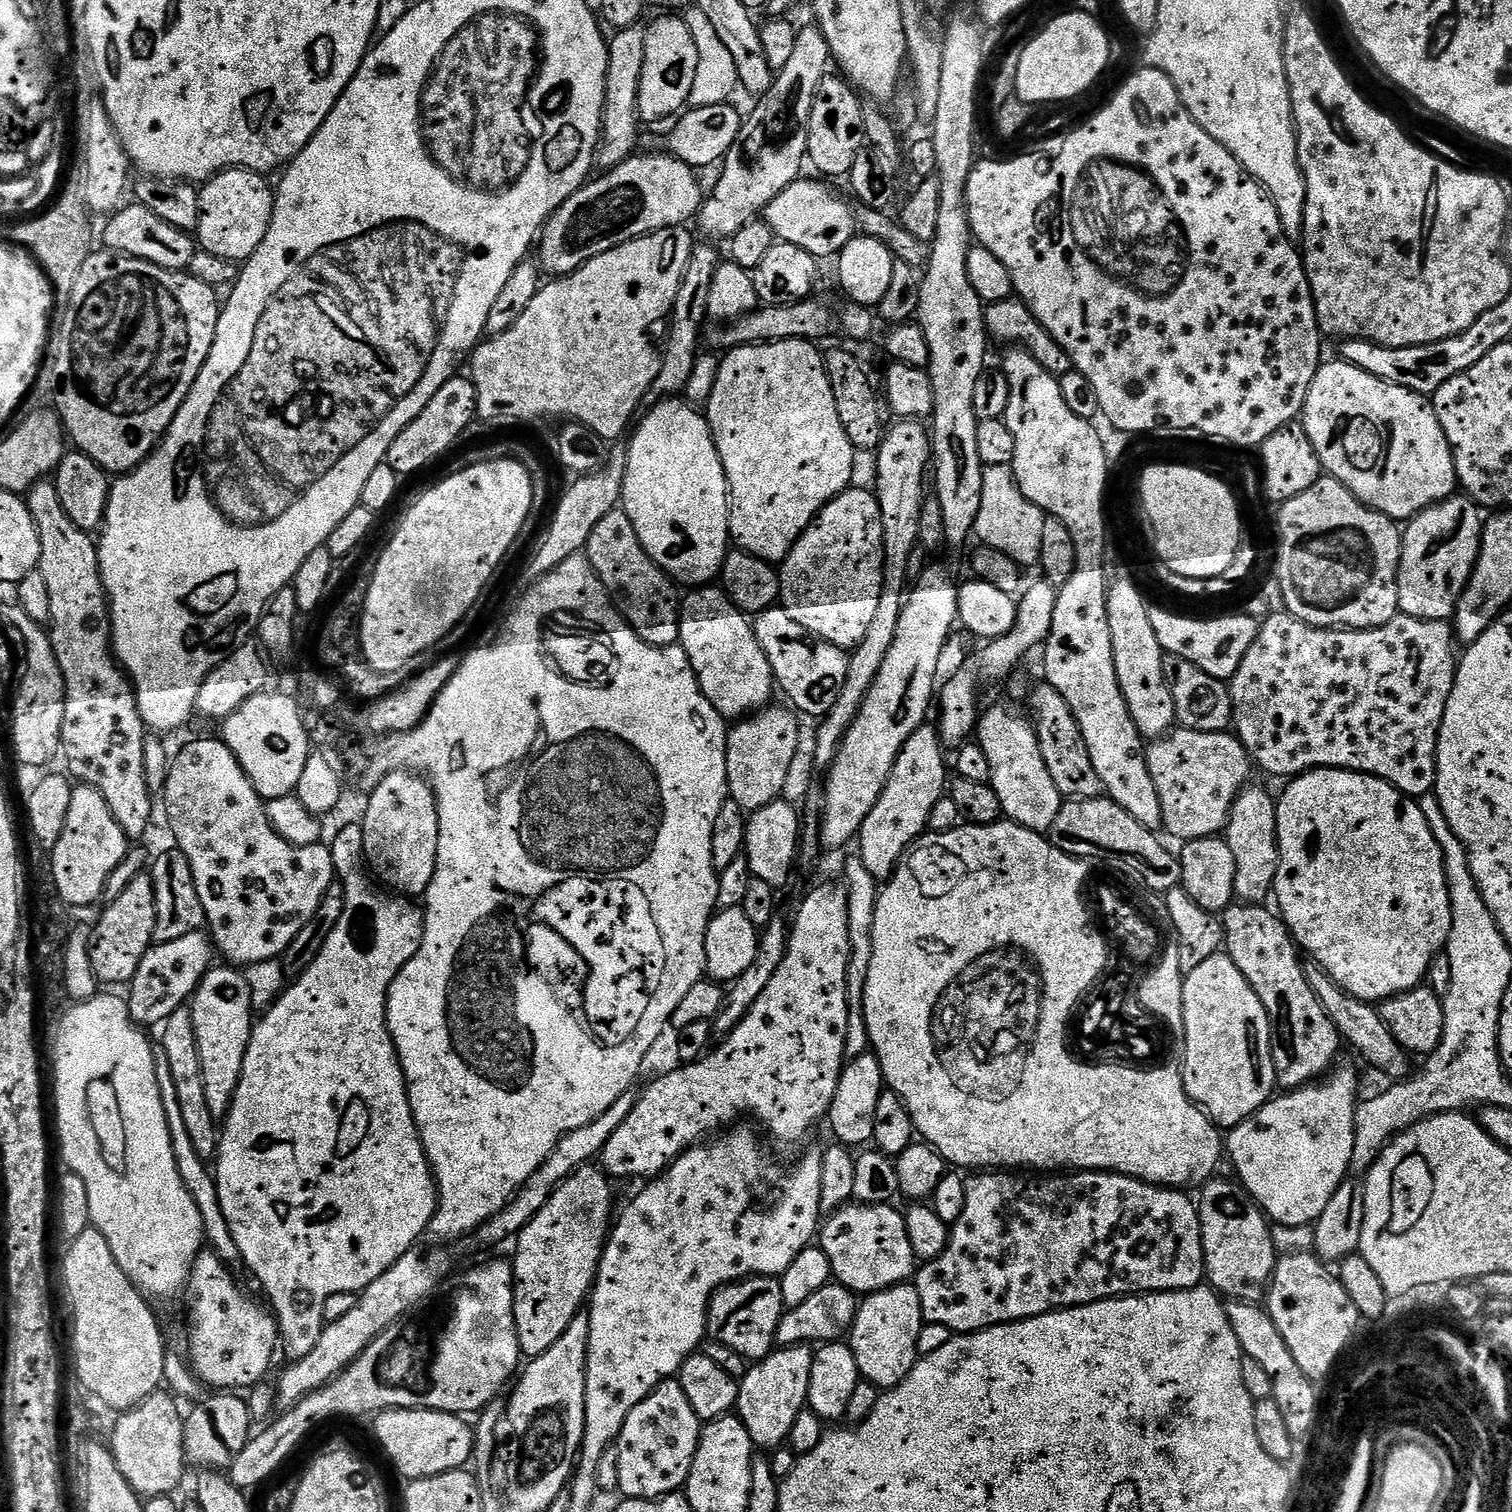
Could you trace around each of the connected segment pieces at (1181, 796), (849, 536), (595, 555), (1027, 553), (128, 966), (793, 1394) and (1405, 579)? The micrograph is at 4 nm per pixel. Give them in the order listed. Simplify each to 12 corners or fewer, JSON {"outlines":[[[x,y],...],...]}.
{"outlines":[[[1231,731],[1147,745],[1165,833],[1225,831],[1254,772]],[[847,487],[782,562],[779,603],[845,650],[884,581],[875,491]],[[623,507],[586,555],[613,606],[655,648],[679,641],[681,593]],[[1011,464],[985,468],[975,535],[1039,565],[1045,512]],[[151,875],[107,905],[92,928],[97,981],[127,985],[154,941]],[[813,1349],[774,1350],[739,1381],[753,1449],[776,1450],[808,1403]],[[1453,494],[1407,521],[1400,612],[1451,621],[1482,512]]]}

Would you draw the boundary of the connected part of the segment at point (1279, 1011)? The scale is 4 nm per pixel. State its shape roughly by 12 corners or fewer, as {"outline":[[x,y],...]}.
{"outline":[[1269,908],[1222,913],[1226,954],[1268,1015],[1277,1085],[1299,1090],[1342,1041]]}

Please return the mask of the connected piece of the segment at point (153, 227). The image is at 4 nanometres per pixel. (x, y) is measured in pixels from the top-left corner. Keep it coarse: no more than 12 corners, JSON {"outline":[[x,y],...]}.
{"outline":[[132,202],[107,217],[105,249],[184,270],[193,233]]}

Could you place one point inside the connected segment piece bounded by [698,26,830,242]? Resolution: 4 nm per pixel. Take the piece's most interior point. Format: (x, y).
(772, 145)

